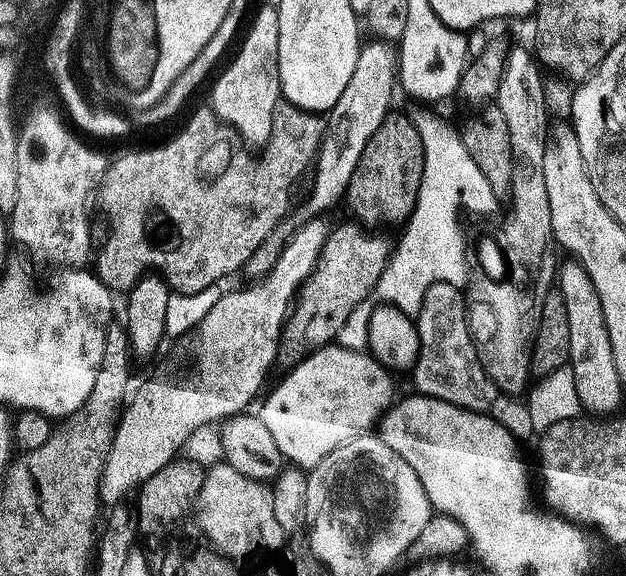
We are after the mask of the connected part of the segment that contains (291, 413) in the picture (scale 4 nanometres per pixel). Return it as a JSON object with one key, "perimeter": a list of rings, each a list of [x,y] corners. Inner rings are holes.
{"perimeter":[[[329,345],[311,352],[295,366],[265,401],[259,416],[285,460],[305,473],[322,465],[334,449],[369,434],[397,402],[393,372],[364,351]]]}

